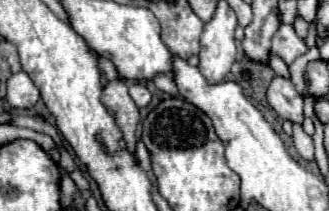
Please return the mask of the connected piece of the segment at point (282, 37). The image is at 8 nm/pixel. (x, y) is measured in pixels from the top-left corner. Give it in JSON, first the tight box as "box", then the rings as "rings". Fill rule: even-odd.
{"box":[271,23,307,65],"rings":[[[281,23],[277,33],[273,35],[271,53],[279,55],[287,65],[291,65],[299,57],[299,53],[307,53],[307,43],[295,33],[293,25]]]}

